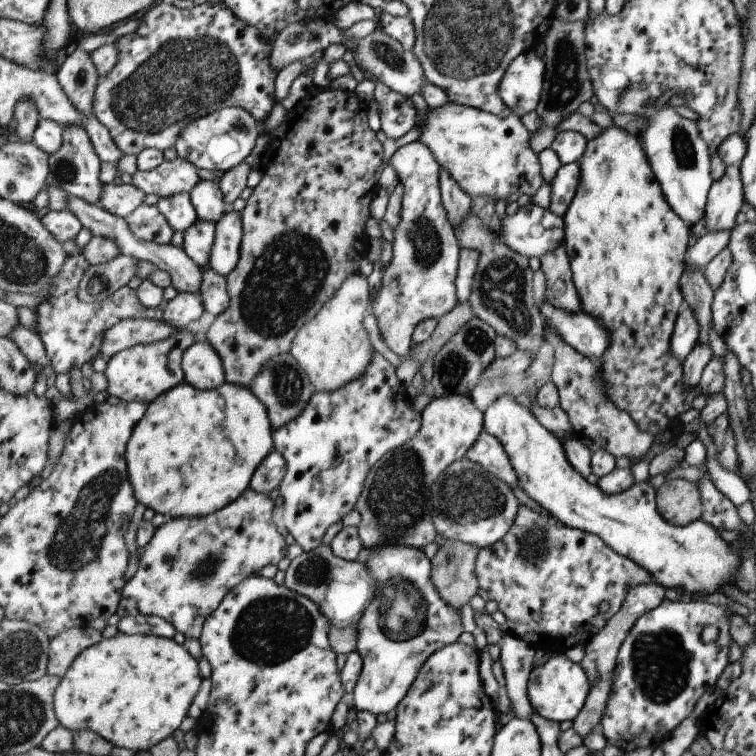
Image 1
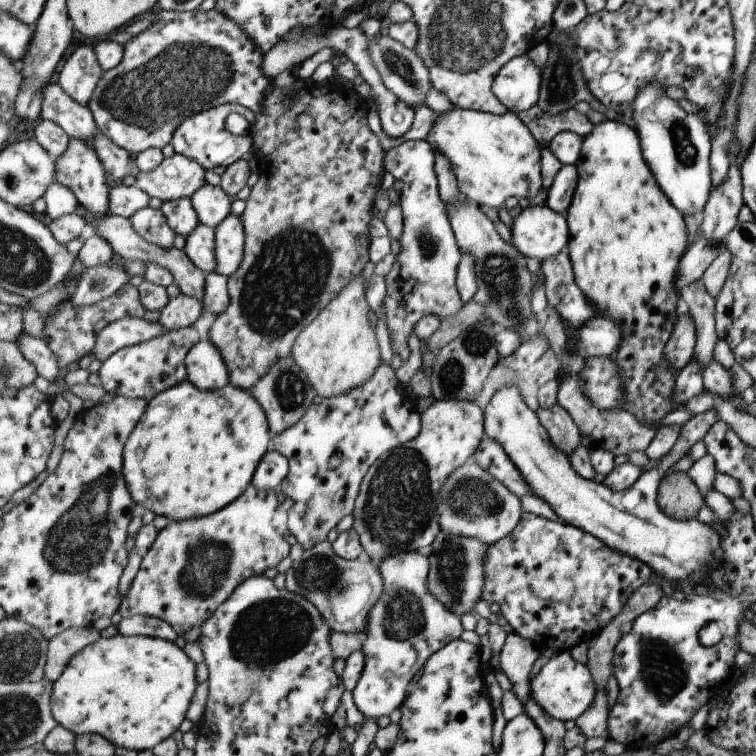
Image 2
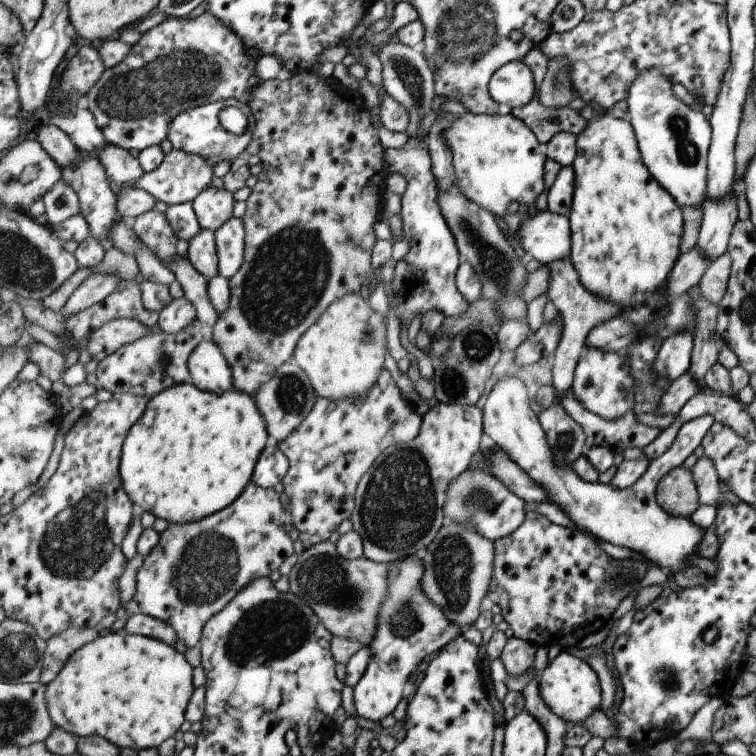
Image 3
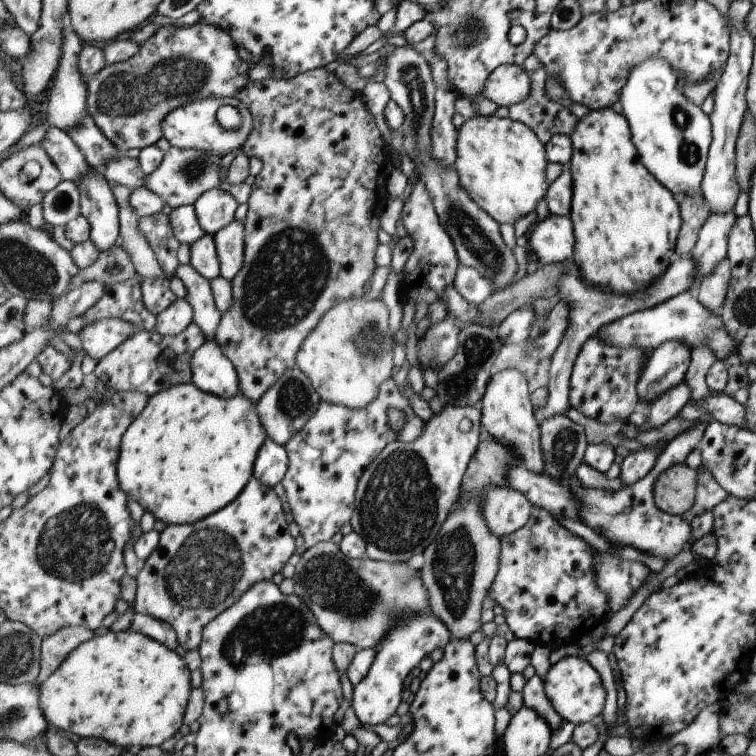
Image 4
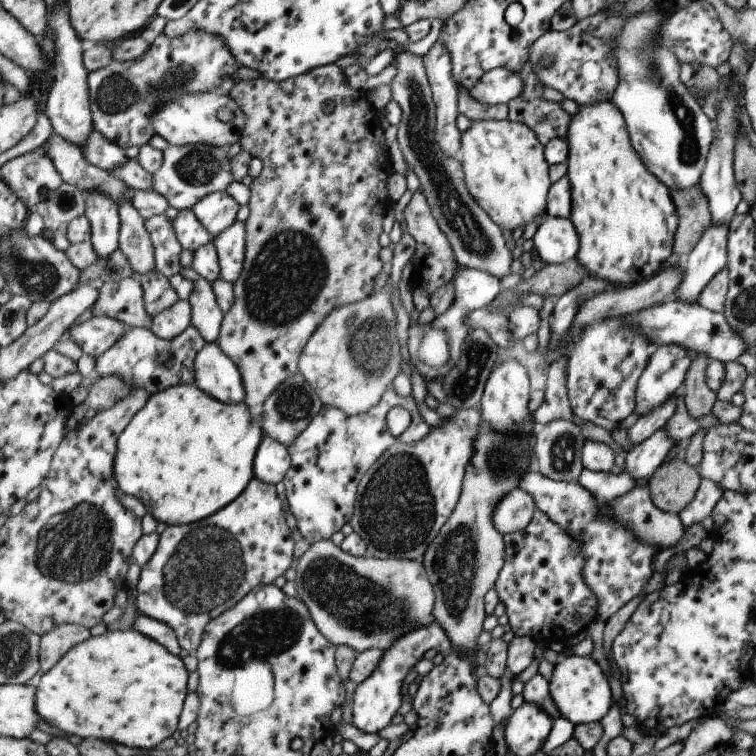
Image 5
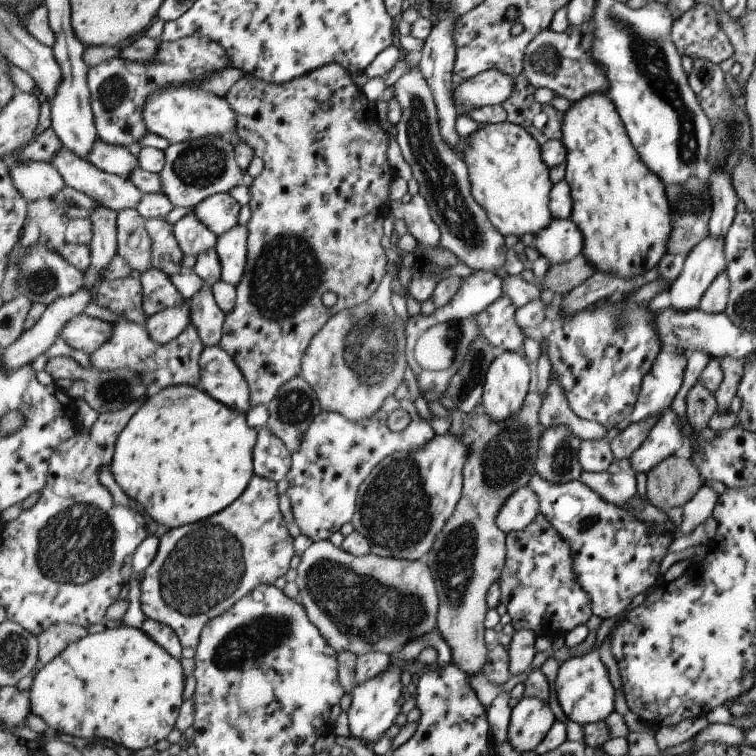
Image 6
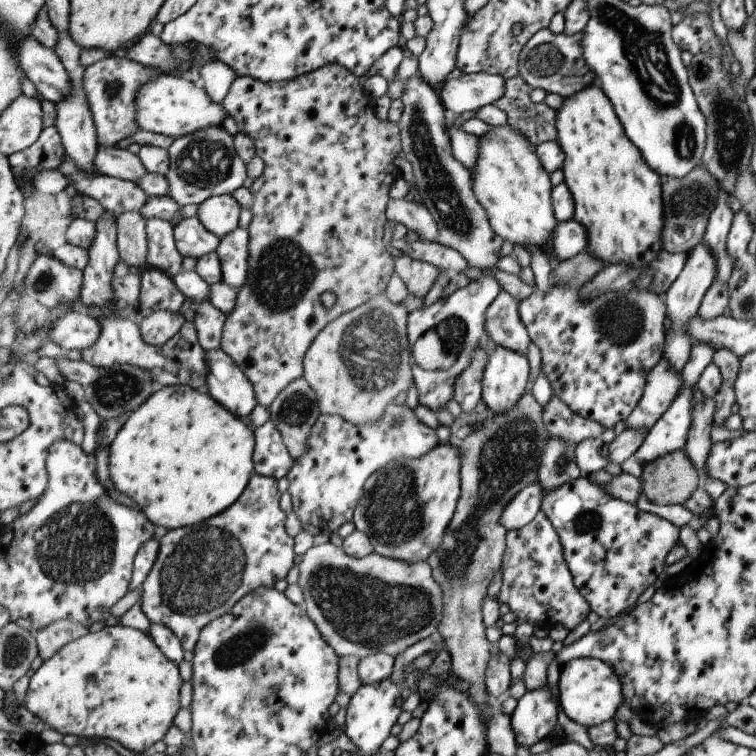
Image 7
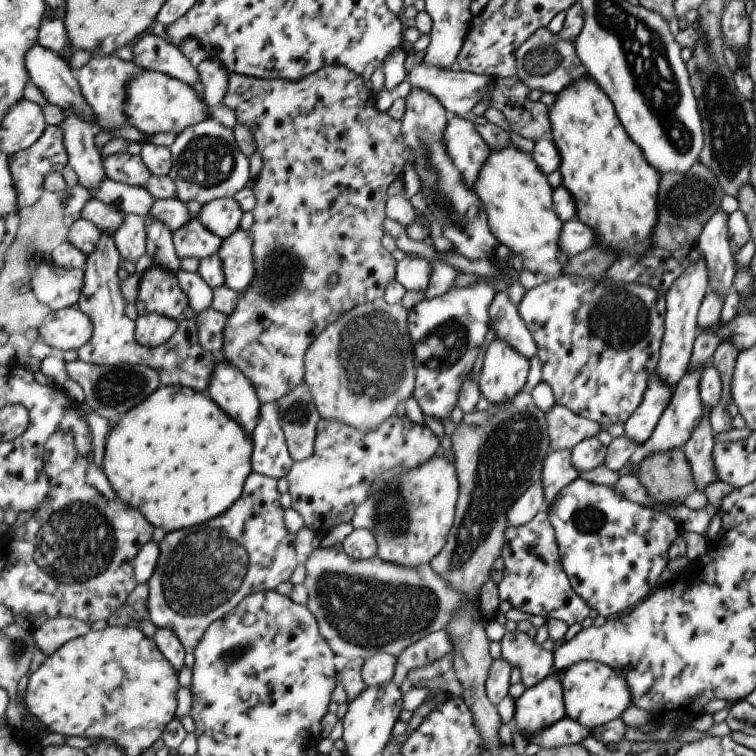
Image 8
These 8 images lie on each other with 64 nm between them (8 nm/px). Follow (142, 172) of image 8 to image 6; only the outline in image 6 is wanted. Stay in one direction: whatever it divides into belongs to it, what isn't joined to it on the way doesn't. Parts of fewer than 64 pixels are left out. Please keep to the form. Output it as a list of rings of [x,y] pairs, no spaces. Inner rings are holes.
[[[101,138],[95,142],[87,160],[99,170],[121,177],[131,176],[131,172],[140,167],[138,156],[133,156],[128,147],[109,144]]]

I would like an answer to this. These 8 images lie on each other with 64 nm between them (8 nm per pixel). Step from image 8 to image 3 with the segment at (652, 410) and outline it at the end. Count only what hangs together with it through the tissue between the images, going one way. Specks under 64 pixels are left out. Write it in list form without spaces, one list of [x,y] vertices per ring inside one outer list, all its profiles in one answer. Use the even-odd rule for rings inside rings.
[[[675,332],[664,338],[658,350],[655,372],[657,376],[669,376],[669,380],[679,378],[685,370],[688,370],[690,354],[692,351],[693,336],[691,332]]]

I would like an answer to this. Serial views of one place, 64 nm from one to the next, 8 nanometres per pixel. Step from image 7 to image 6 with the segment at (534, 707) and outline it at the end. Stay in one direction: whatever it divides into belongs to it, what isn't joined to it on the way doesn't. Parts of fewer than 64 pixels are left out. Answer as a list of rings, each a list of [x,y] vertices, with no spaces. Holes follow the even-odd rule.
[[[523,696],[512,712],[509,742],[521,754],[535,750],[555,722],[557,718],[547,702]]]

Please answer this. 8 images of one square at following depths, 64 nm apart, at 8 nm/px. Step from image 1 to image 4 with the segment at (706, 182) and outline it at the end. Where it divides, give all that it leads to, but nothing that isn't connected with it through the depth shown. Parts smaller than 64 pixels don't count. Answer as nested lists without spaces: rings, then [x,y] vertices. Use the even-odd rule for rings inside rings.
[[[654,57],[632,69],[620,95],[623,115],[632,129],[632,140],[645,167],[675,198],[699,192],[705,168],[705,154],[712,136],[707,118],[677,90],[676,70],[664,59]]]

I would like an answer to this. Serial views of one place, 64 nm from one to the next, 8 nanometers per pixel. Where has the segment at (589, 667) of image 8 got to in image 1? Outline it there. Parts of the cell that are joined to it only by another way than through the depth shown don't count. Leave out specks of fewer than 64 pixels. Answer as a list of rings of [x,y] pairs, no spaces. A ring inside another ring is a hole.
[[[565,654],[553,655],[548,661],[539,666],[535,666],[529,678],[529,700],[537,714],[541,714],[543,718],[554,720],[555,722],[574,721],[591,692],[591,680],[587,676],[587,672],[583,670],[581,663],[571,662]]]

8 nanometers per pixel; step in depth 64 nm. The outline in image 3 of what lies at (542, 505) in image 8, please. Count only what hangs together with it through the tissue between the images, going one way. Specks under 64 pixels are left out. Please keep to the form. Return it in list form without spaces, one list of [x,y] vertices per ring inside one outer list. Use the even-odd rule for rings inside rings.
[[[469,468],[449,488],[445,518],[446,521],[457,524],[471,522],[477,532],[481,532],[487,540],[495,542],[512,535],[525,522],[529,511],[525,502],[526,500],[514,493],[504,481],[485,472],[483,468]]]

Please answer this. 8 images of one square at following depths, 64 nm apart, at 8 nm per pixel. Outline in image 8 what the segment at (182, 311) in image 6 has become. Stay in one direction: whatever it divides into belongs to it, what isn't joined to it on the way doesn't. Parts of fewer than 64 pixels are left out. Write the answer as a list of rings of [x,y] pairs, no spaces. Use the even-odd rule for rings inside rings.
[[[149,313],[136,320],[137,340],[143,346],[161,346],[177,332],[179,320],[165,314]]]

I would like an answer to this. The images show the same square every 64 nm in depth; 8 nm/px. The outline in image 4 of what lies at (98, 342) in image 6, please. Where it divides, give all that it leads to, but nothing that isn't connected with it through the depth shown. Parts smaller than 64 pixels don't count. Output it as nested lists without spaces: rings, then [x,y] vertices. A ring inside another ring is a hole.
[[[109,318],[85,325],[78,334],[85,353],[99,362],[133,337],[136,330],[129,321]]]

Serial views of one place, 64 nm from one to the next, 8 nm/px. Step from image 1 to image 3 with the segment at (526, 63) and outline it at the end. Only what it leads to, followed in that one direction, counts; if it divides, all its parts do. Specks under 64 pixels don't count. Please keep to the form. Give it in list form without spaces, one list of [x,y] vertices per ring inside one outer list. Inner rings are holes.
[[[515,60],[493,75],[489,90],[502,107],[523,108],[533,100],[535,84],[533,70],[523,60]]]

